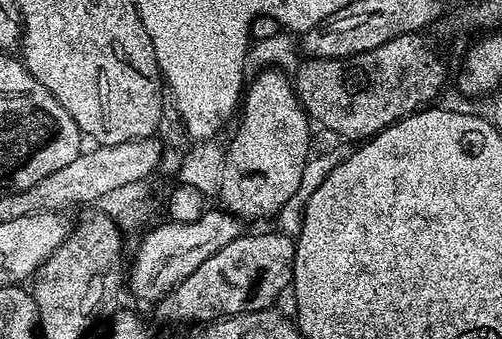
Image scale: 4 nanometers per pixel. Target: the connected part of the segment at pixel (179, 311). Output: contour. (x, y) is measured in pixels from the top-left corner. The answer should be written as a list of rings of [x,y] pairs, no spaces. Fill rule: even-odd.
[[[246,232],[200,264],[175,286],[167,300],[157,301],[157,313],[161,317],[170,313],[177,321],[204,323],[214,321],[217,317],[268,309],[284,289],[286,292],[290,288],[296,250],[294,238],[283,232]]]

